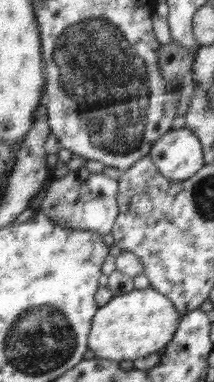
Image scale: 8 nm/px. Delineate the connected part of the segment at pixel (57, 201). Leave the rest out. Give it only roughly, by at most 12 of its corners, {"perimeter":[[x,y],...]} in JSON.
{"perimeter":[[85,167],[54,178],[41,212],[62,227],[111,232],[118,180]]}

